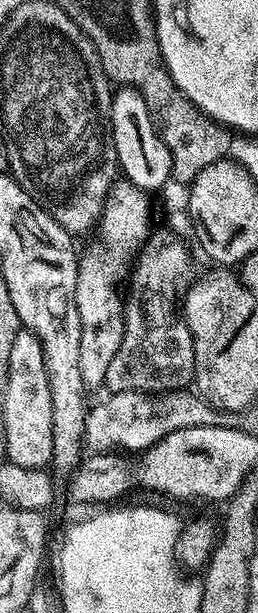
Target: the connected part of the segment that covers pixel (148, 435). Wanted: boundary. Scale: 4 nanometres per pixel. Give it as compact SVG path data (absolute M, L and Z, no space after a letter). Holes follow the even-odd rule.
M185 390L165 392L161 398L154 398L147 392L117 391L108 399L89 408L84 421L82 436L85 448L91 454L106 455L117 451L143 452L178 429L194 428L198 425L215 422L215 414L205 402L199 401L195 394ZM158 399L162 399L162 402ZM198 401L200 404L198 404Z

